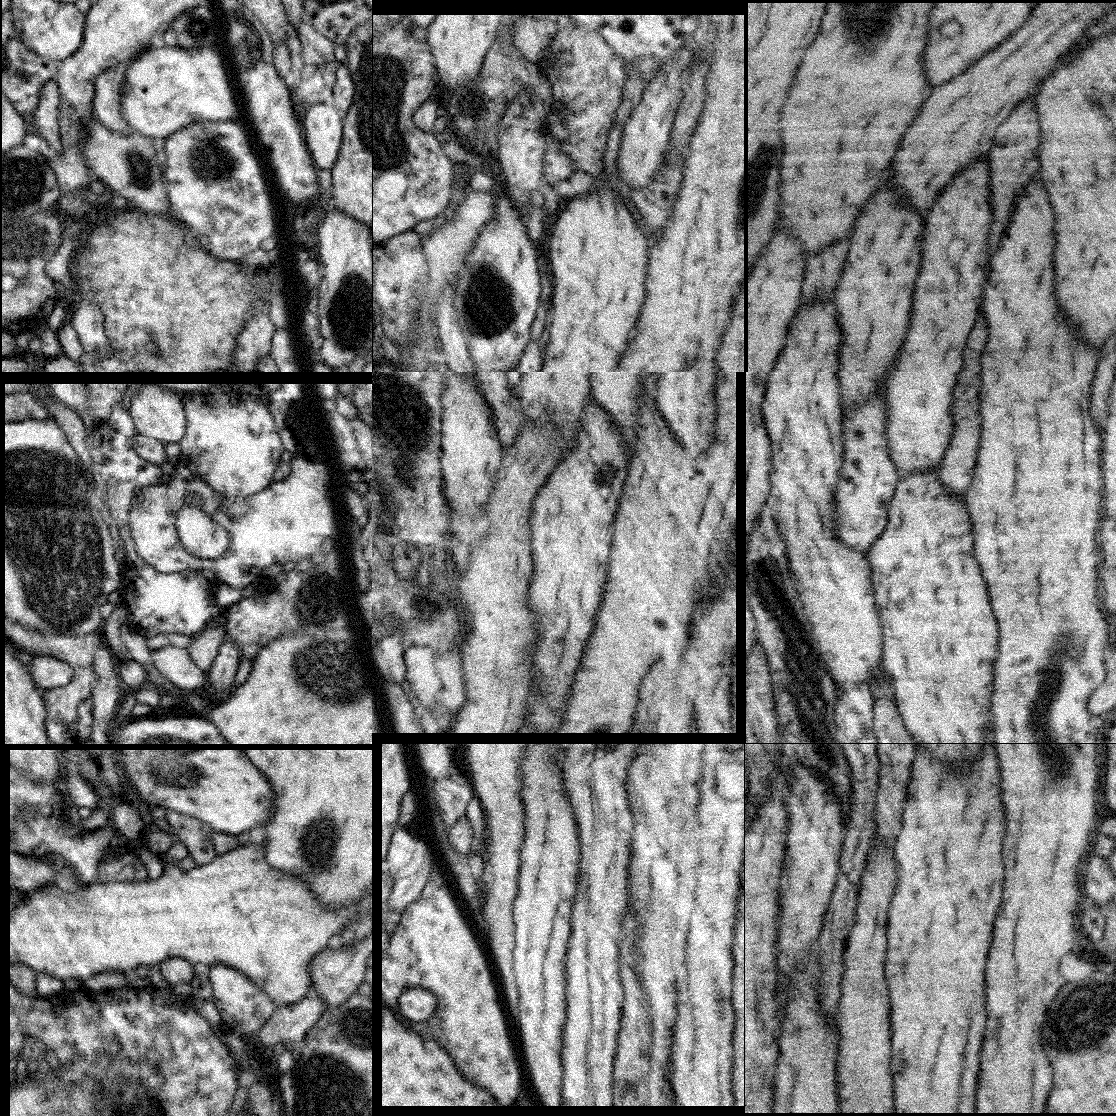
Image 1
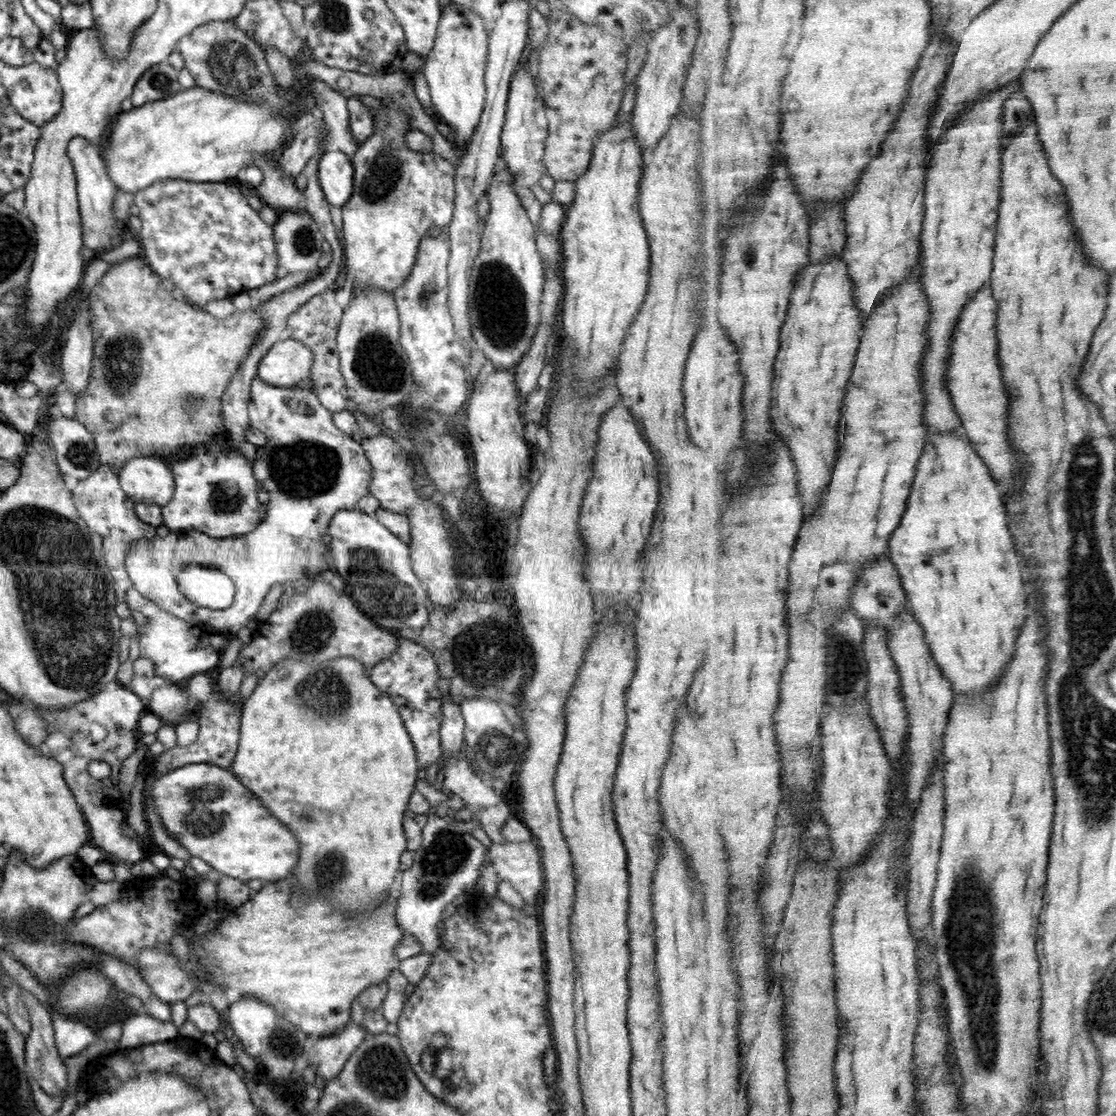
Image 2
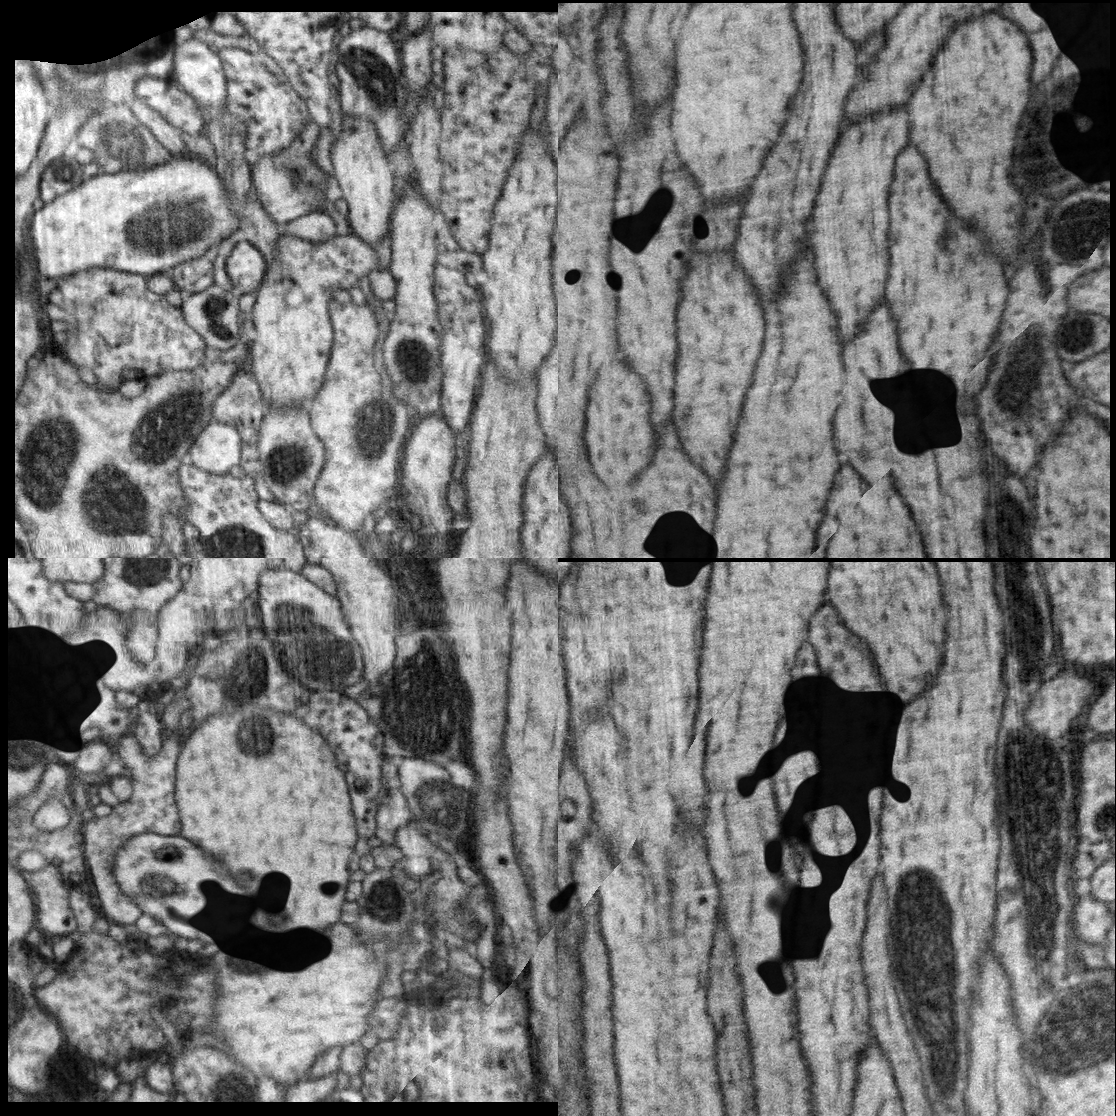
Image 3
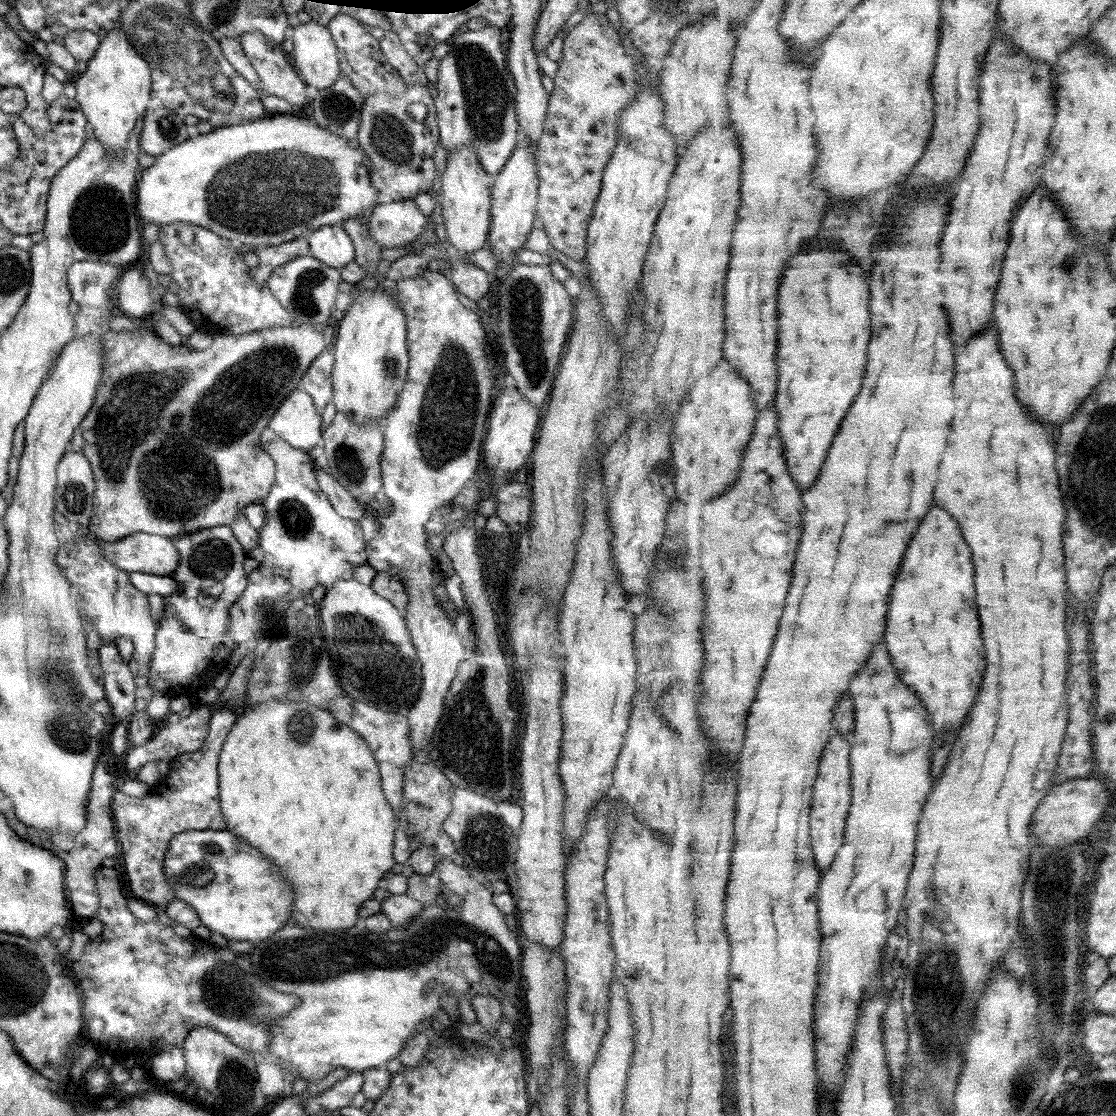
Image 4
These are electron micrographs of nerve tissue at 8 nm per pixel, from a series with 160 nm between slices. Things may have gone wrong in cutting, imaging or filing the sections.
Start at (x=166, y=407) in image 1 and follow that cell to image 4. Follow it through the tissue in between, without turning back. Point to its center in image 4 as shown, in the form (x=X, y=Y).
(x=140, y=552)

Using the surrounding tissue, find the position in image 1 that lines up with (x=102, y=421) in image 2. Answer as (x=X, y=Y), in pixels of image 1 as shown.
(x=116, y=356)

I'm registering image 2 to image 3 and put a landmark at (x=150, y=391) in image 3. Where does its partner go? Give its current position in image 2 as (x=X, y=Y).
(x=236, y=299)

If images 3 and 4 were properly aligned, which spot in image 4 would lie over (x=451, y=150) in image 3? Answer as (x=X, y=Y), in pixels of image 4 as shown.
(x=552, y=153)

